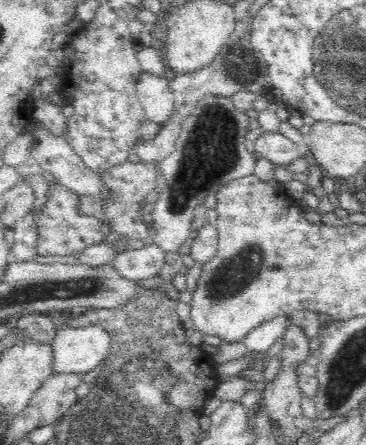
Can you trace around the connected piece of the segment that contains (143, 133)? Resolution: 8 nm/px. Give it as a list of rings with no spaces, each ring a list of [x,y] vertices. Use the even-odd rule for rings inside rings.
[[[142,72],[139,77],[137,96],[140,100],[142,108],[146,116],[144,125],[140,128],[140,141],[154,141],[157,133],[161,130],[164,124],[169,123],[169,119],[175,112],[175,97],[174,92],[169,84],[170,77],[158,77],[148,72]]]

